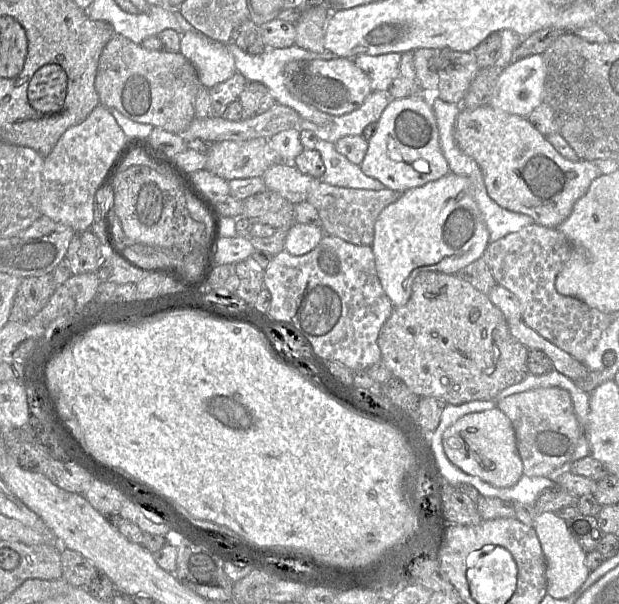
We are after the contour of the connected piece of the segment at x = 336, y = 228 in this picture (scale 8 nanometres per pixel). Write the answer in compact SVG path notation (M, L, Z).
M317 180L308 193L306 202L318 212L320 227L325 234L338 237L348 243L371 246L374 239L374 224L380 212L397 201L402 193L389 190L363 190L332 186Z

